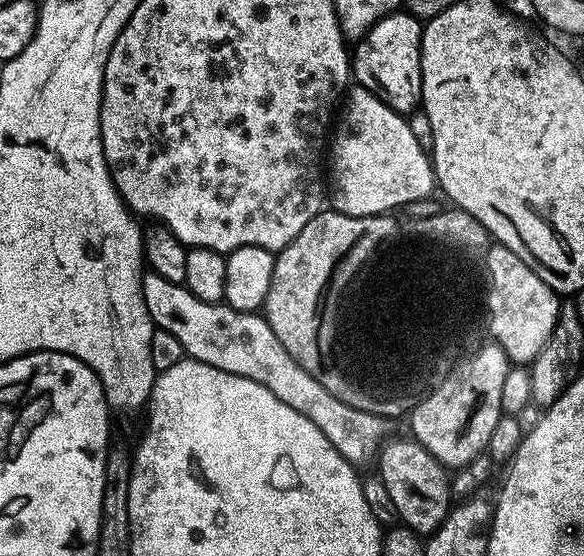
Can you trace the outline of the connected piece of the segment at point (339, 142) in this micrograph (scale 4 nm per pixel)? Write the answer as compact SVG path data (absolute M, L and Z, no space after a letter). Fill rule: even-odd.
M359 85L353 86L347 92L343 107L344 116L341 119L339 116L334 127L334 138L330 143L330 203L335 210L341 211L343 215L361 217L382 215L395 212L408 201L426 198L433 194L432 160L428 153L419 148L405 116L390 109L378 96L370 94L366 88Z

